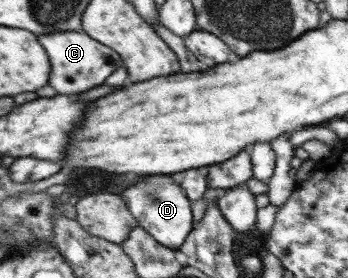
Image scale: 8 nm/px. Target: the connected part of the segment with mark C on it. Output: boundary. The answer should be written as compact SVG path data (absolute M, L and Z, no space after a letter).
M63 31L63 33L53 33L53 35L41 35L39 41L45 47L45 51L51 59L51 65L53 65L49 85L61 95L81 93L81 91L87 91L91 87L103 85L105 79L115 69L123 67L121 57L115 51L111 51L111 48L103 43L93 41L84 32Z

